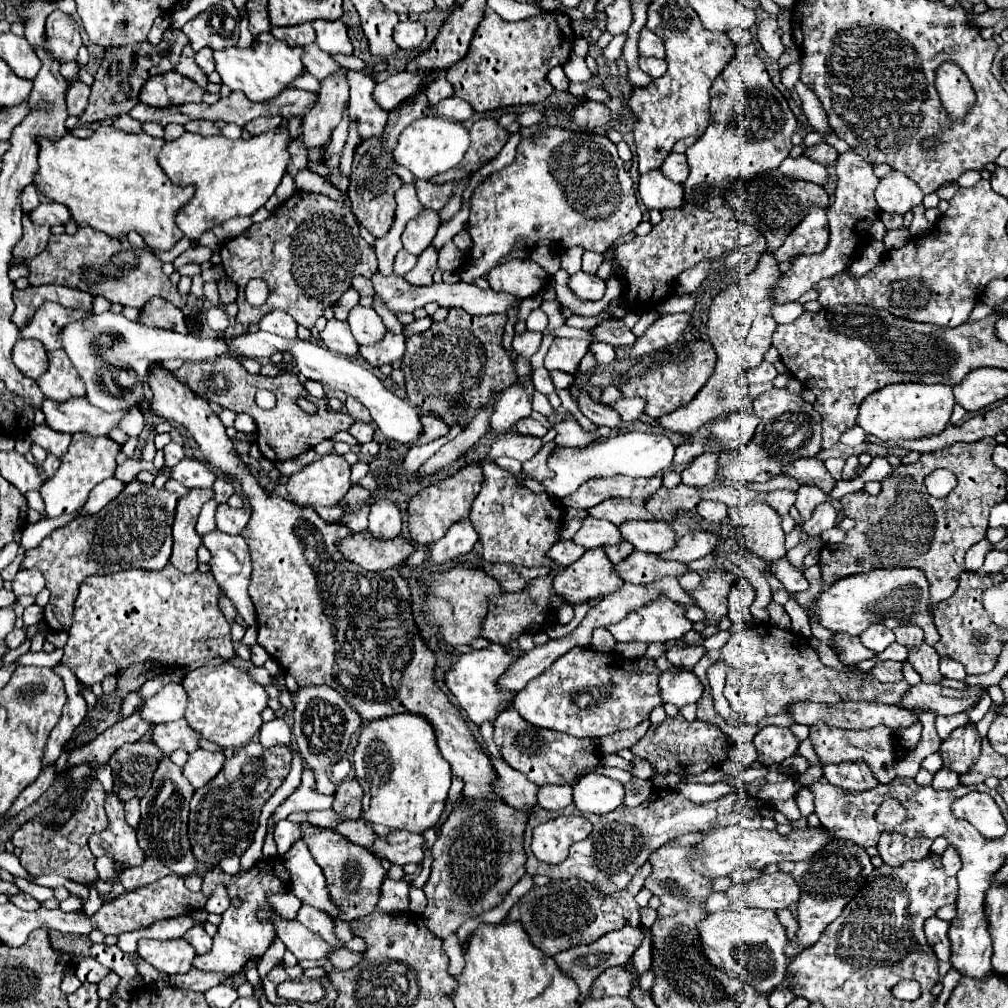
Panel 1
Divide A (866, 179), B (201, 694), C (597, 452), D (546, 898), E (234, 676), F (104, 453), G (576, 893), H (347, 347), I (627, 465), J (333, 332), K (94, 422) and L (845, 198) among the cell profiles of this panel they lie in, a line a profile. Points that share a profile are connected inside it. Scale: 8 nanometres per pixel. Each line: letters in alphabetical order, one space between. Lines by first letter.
A L
B E
C I
D G
F
H J
K

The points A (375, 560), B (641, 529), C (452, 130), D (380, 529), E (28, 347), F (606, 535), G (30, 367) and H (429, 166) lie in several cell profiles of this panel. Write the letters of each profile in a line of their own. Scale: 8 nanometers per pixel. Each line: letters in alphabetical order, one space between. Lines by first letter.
A
B
C H
D
E G
F

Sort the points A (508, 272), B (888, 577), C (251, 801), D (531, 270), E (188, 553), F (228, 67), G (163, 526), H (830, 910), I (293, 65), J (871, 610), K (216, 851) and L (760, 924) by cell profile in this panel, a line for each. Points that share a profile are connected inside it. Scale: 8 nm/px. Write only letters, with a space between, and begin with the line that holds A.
A D
B J
C K
E
F I
G
H
L

